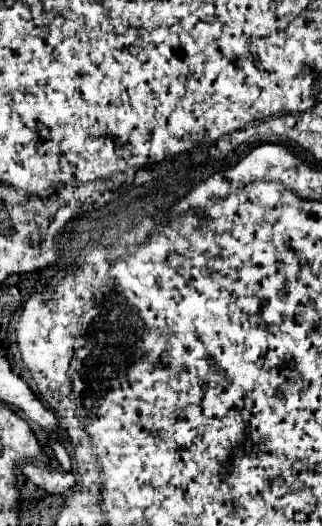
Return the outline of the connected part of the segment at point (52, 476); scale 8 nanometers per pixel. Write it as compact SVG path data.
M26 463L26 465L22 465L22 475L26 479L34 481L40 489L44 489L48 493L64 493L64 491L72 489L76 483L76 477L72 473L54 469L50 465L38 467L38 465Z

